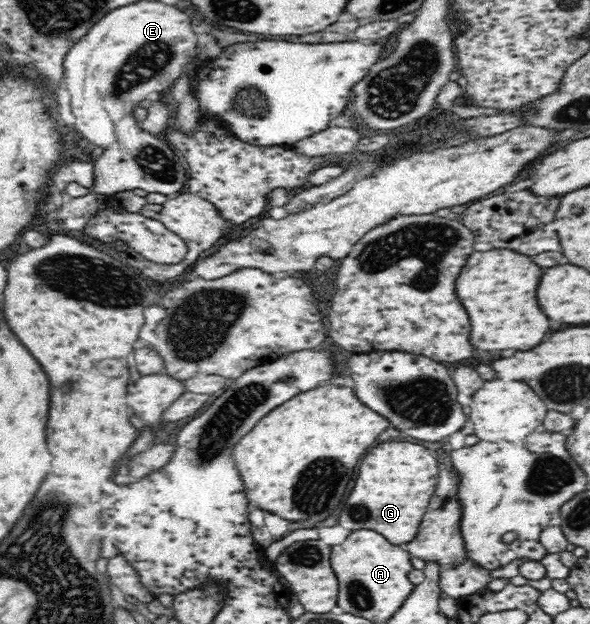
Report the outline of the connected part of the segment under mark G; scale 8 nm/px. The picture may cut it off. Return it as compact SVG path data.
M410 442L378 444L360 462L354 488L340 510L338 524L348 530L376 530L392 544L405 547L416 536L436 486L438 462L428 448Z

